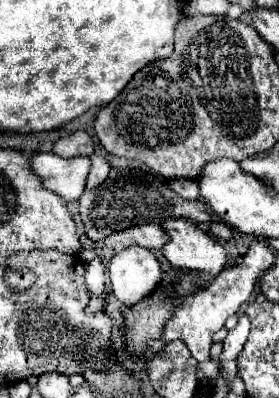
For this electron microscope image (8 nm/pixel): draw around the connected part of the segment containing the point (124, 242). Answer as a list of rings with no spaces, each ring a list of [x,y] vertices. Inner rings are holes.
[[[150,222],[150,224],[132,226],[132,228],[122,230],[122,232],[114,232],[104,240],[104,244],[114,248],[116,252],[124,250],[126,246],[132,246],[132,244],[138,244],[138,246],[144,246],[150,250],[160,250],[166,238],[168,236],[164,236],[164,230],[160,228],[160,224]]]

